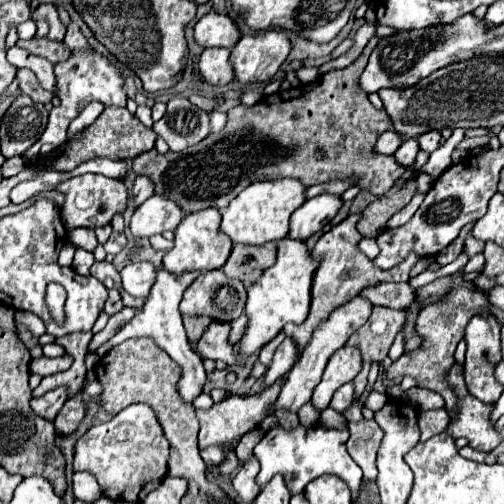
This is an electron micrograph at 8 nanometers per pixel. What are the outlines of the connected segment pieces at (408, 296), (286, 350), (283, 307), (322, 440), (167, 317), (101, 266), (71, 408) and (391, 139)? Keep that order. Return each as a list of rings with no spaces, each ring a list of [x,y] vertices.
[[[386,282],[386,284],[374,284],[374,288],[366,286],[360,296],[366,296],[370,304],[376,304],[376,306],[404,310],[414,300],[414,288],[410,288],[408,284],[394,284],[394,282],[388,284]]]
[[[286,338],[278,348],[276,348],[276,354],[274,354],[274,360],[272,364],[268,366],[266,374],[264,374],[264,386],[272,386],[276,380],[280,380],[284,374],[290,372],[290,368],[294,366],[296,362],[296,356],[298,356],[298,350],[294,346],[294,342],[290,338]]]
[[[282,238],[278,242],[278,260],[270,266],[254,286],[248,288],[248,302],[246,302],[246,316],[248,324],[244,336],[236,344],[242,356],[252,356],[264,344],[268,344],[288,322],[302,324],[308,316],[310,308],[310,288],[312,276],[316,270],[316,260],[308,254],[308,248],[300,240]]]
[[[314,424],[310,428],[298,426],[292,432],[286,432],[280,426],[274,430],[268,430],[254,448],[254,456],[260,462],[256,484],[264,486],[274,474],[282,474],[286,480],[286,486],[290,488],[290,494],[300,494],[310,480],[322,474],[334,474],[334,476],[340,476],[350,486],[352,502],[354,502],[360,494],[362,468],[350,458],[346,450],[348,438],[350,438],[348,430],[328,430],[328,428],[322,428],[320,424]]]
[[[158,268],[156,272],[156,282],[150,288],[150,294],[144,302],[142,312],[138,312],[114,338],[110,338],[104,346],[100,346],[96,350],[98,356],[104,356],[110,348],[114,348],[116,344],[128,340],[128,338],[152,338],[160,348],[164,348],[168,352],[168,356],[182,368],[182,376],[180,376],[180,396],[186,404],[192,404],[196,400],[196,396],[202,394],[202,388],[206,384],[206,372],[202,366],[202,358],[190,348],[188,344],[188,336],[182,324],[182,314],[178,310],[178,304],[182,300],[184,290],[188,288],[188,284],[198,276],[198,272],[190,272],[190,274],[182,274],[182,276],[174,276],[170,272],[166,272],[164,268]]]
[[[94,262],[94,264],[92,264],[92,268],[90,268],[90,274],[92,274],[94,278],[98,278],[98,280],[104,280],[104,278],[112,278],[116,286],[120,284],[120,280],[118,280],[120,276],[118,276],[116,268],[114,268],[110,262]]]
[[[78,392],[78,394],[74,394],[72,398],[66,400],[66,404],[62,406],[60,414],[56,416],[56,420],[54,420],[56,432],[62,434],[62,436],[74,432],[78,428],[80,420],[84,418],[84,412],[86,412],[86,408],[84,408],[82,398],[80,398],[80,392]]]
[[[388,130],[378,138],[374,150],[380,154],[394,154],[400,148],[400,144],[402,144],[402,136],[398,136],[398,132]]]

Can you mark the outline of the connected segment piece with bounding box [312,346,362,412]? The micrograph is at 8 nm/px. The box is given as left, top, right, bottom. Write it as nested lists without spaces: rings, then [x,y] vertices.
[[[342,346],[340,350],[336,350],[332,354],[332,358],[328,360],[328,366],[324,370],[324,376],[320,380],[320,384],[316,386],[314,394],[312,394],[312,406],[322,412],[328,408],[332,394],[346,382],[350,382],[362,368],[362,358],[360,358],[360,350],[358,348],[350,348],[350,346]]]

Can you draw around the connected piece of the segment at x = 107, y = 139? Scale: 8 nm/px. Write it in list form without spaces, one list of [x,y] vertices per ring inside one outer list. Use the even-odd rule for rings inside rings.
[[[110,106],[110,108],[104,108],[104,112],[96,118],[96,122],[90,128],[86,128],[80,136],[76,136],[76,140],[68,140],[60,148],[56,148],[46,158],[46,164],[50,170],[64,172],[64,170],[76,168],[84,160],[92,160],[94,156],[110,156],[110,160],[128,160],[128,158],[136,158],[142,152],[152,150],[154,142],[156,142],[156,132],[152,128],[146,128],[126,108]]]

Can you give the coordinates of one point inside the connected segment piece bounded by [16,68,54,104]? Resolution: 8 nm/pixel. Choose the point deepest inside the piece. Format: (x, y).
(27, 81)

